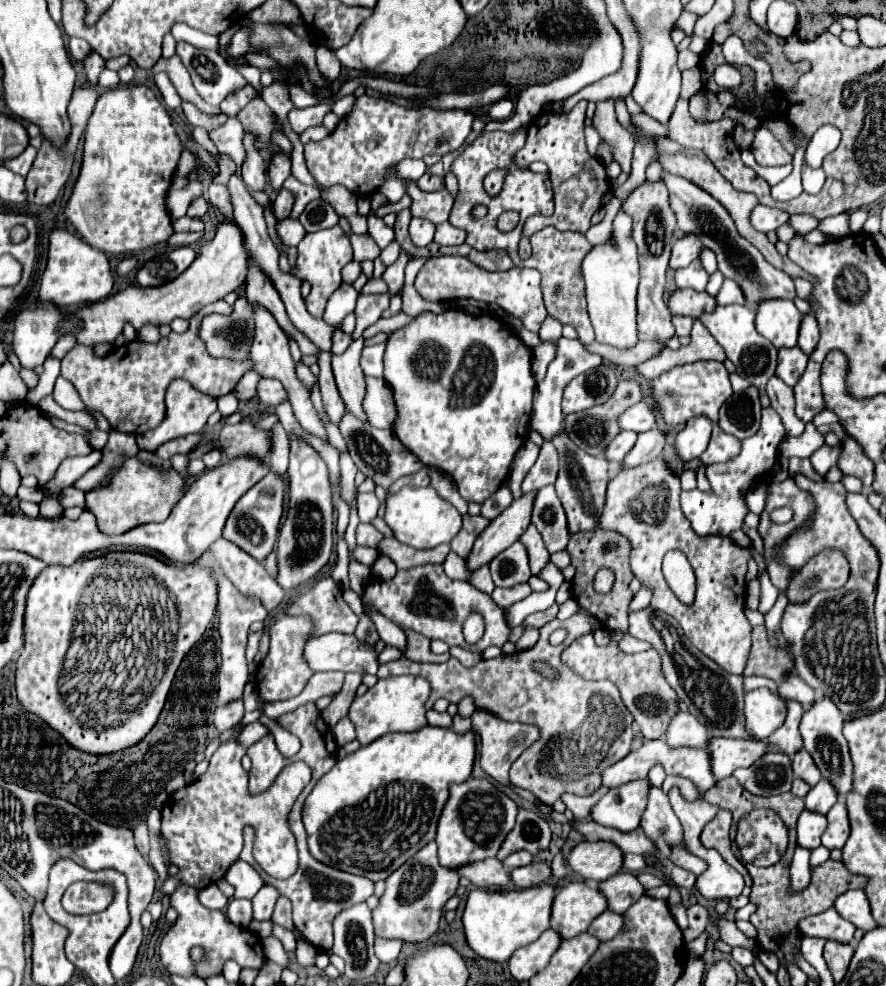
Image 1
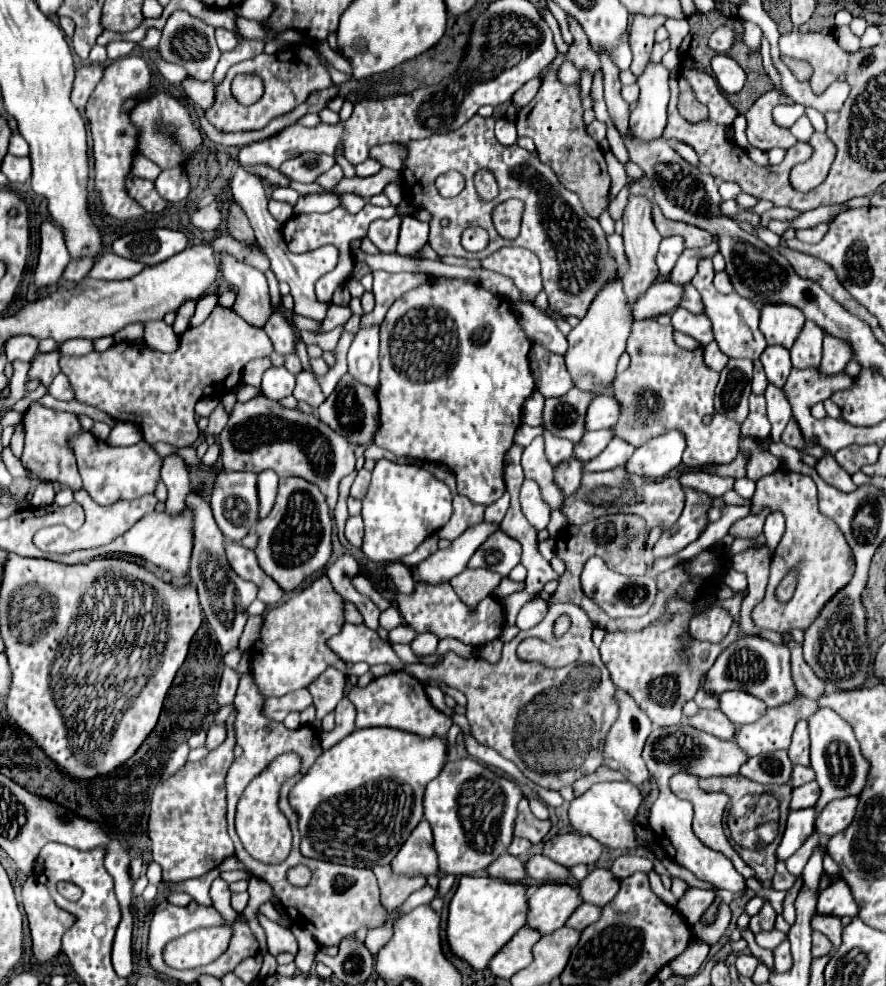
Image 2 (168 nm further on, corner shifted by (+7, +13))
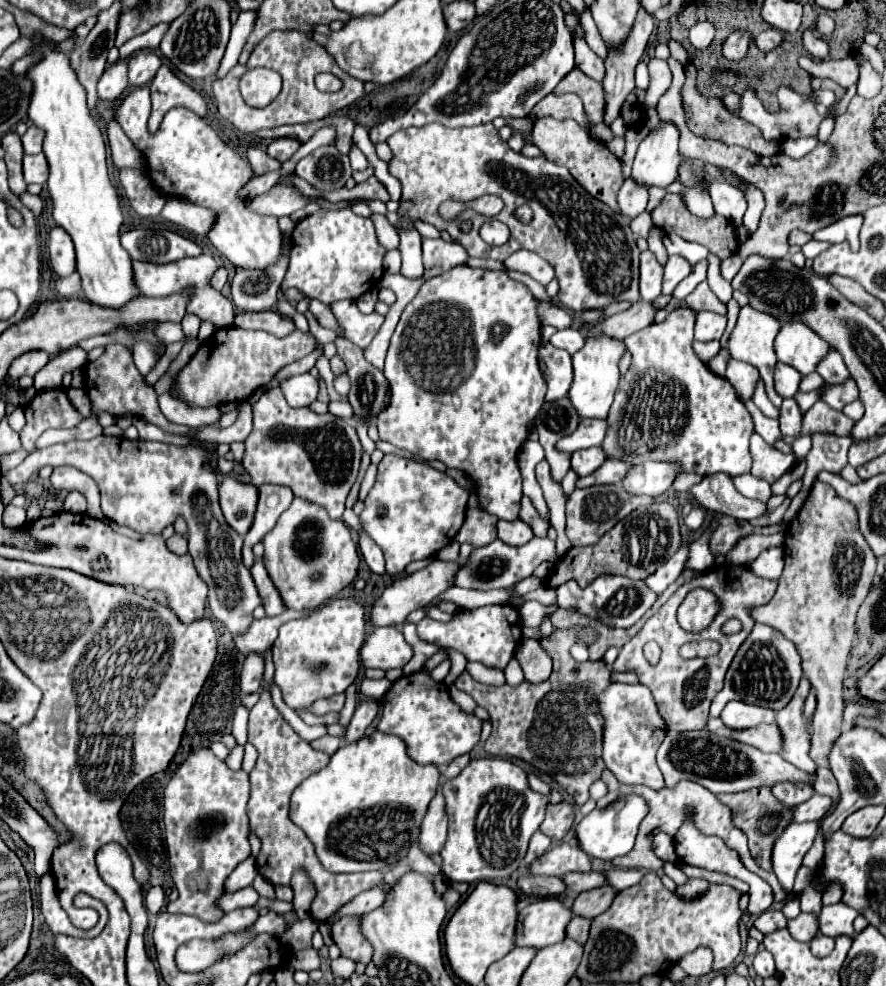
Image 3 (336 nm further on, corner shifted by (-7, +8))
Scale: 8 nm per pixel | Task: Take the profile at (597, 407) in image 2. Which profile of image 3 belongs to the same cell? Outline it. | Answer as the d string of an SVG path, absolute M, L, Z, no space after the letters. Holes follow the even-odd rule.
M605 419L579 421L579 427L571 435L561 437L559 445L555 445L555 449L561 449L563 453L575 453L579 449L597 447L597 445L601 445L605 433L607 433L607 421Z

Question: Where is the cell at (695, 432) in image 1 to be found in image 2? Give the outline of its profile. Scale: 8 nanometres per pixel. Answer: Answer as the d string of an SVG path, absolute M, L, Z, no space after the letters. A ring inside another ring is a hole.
M665 432L637 448L629 458L627 468L629 472L645 478L663 478L681 464L683 452L685 436L681 436L681 432Z

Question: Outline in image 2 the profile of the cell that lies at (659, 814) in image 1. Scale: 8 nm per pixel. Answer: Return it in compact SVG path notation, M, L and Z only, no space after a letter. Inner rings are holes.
M621 694L621 698L617 698L619 702L619 718L617 722L613 724L611 732L607 734L607 740L605 740L605 752L603 752L603 760L609 768L613 770L619 770L631 784L635 786L641 786L649 780L649 770L645 768L645 762L641 758L641 750L643 750L643 744L647 740L647 736L651 734L653 730L653 724L651 720L645 716L645 712L641 712L641 708L635 704L635 700L627 694Z

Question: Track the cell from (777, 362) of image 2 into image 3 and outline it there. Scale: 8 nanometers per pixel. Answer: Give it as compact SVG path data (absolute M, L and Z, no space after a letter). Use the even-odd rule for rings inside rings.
M777 363L777 367L775 367L775 391L783 399L793 397L799 391L799 383L801 383L801 373L797 373L793 367L789 367L785 363Z

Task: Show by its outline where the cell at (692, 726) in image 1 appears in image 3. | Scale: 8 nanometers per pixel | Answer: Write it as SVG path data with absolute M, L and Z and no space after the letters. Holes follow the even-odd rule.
M761 723L761 725L745 729L745 731L735 731L733 739L741 741L745 745L757 747L765 753L781 753L781 745L783 745L783 735L779 733L777 723L771 723L771 725Z

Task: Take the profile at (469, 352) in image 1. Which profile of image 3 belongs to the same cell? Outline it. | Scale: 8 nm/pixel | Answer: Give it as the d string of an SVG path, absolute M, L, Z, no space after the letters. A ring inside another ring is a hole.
M455 265L447 273L441 273L439 277L427 279L421 285L419 293L415 295L415 299L405 307L405 311L397 323L397 329L391 337L391 345L389 345L385 369L383 369L385 377L389 379L389 385L391 385L391 401L377 417L379 437L401 447L401 449L411 451L413 455L423 457L425 461L439 459L447 467L457 467L457 469L465 471L475 481L477 495L479 495L483 509L491 515L497 515L499 519L505 519L505 521L519 519L521 473L517 467L517 451L525 443L527 429L533 423L537 411L541 409L541 405L545 401L545 391L547 391L545 379L543 379L541 369L539 369L539 359L537 359L537 349L541 343L541 321L537 315L537 307L539 307L539 301L533 297L533 293L527 289L527 285L513 281L505 271L489 271L489 269L469 267L469 265Z

